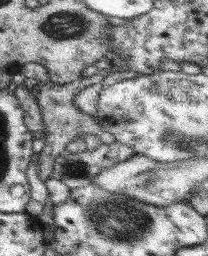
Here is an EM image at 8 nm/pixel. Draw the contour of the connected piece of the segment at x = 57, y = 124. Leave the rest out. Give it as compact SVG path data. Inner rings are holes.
M26 63L19 70L20 75L24 75L25 79L34 79L34 81L36 81L36 86L40 87L40 89L36 91L35 100L40 110L45 137L43 150L41 150L38 155L36 173L38 173L38 178L42 182L48 179L48 177L51 177L54 158L65 153L66 145L75 138L82 138L84 135L92 135L99 140L100 144L112 144L115 142L113 137L110 136L110 133L102 132L101 128L93 121L94 119L92 119L90 115L82 113L72 103L72 97L79 91L82 91L92 84L102 83L104 76L107 74L107 70L103 68L103 65L98 72L94 73L94 75L90 75L90 77L79 76L77 79L75 78L73 81L64 84L55 84L53 80L49 78L45 68L36 63Z

